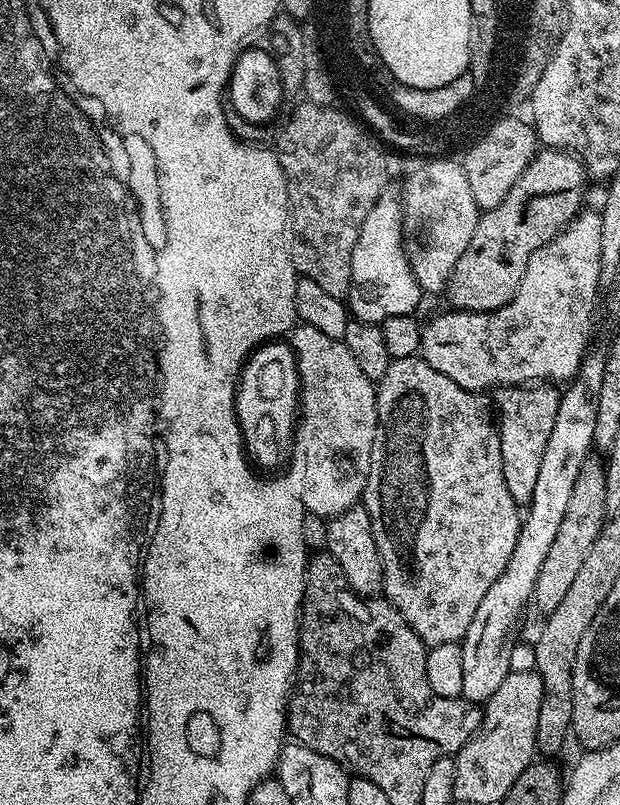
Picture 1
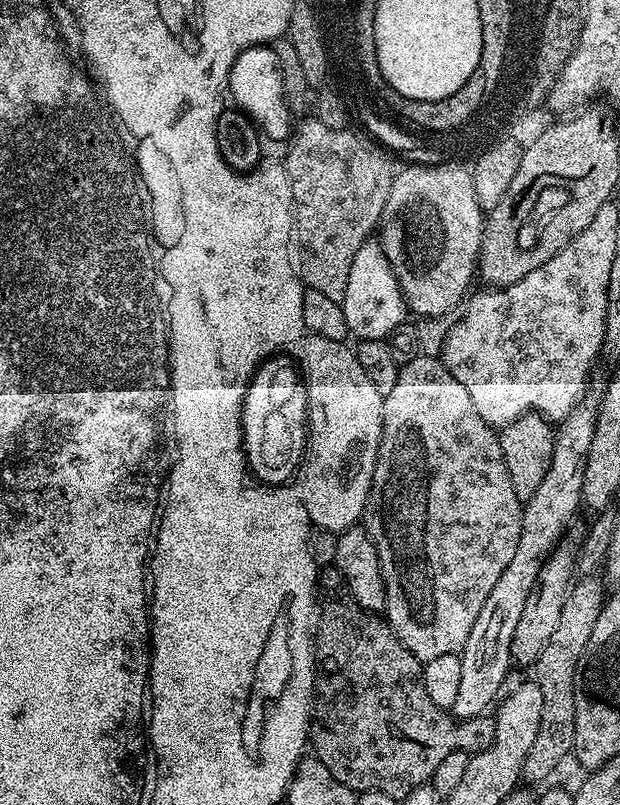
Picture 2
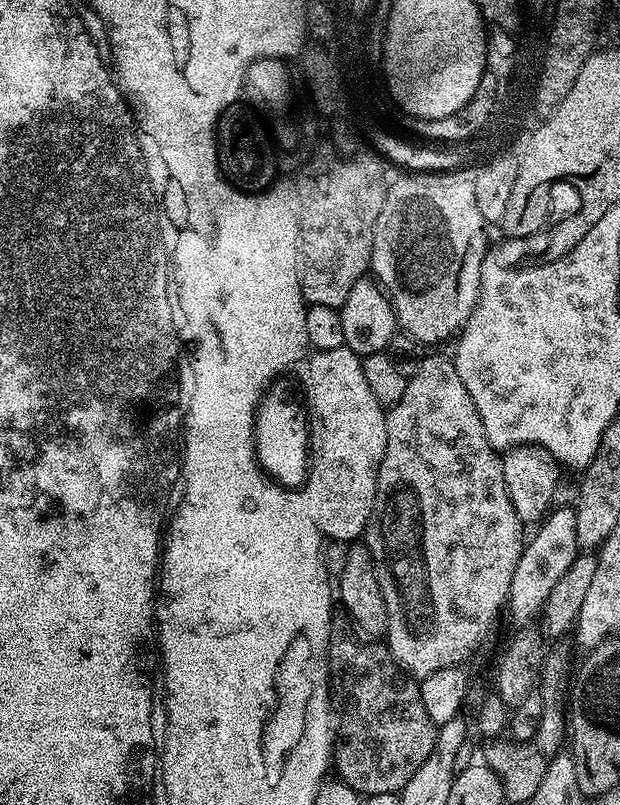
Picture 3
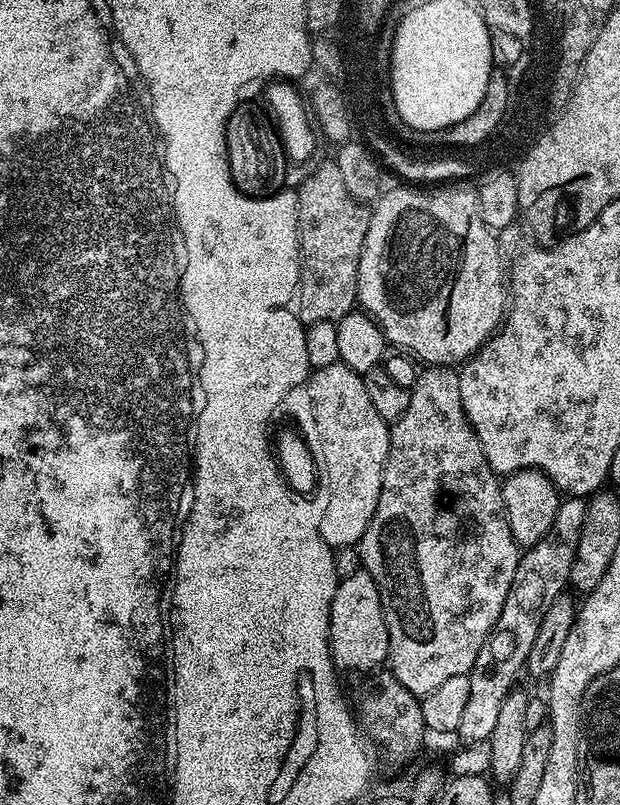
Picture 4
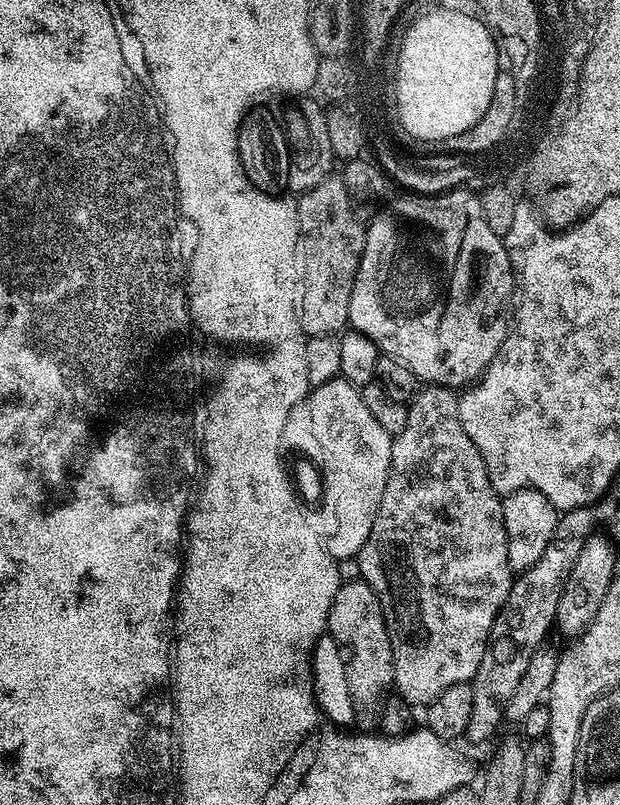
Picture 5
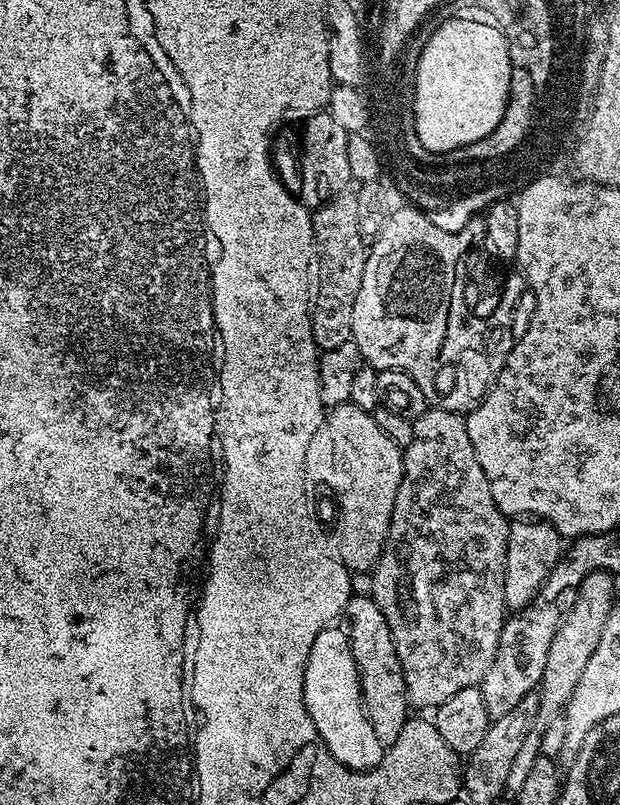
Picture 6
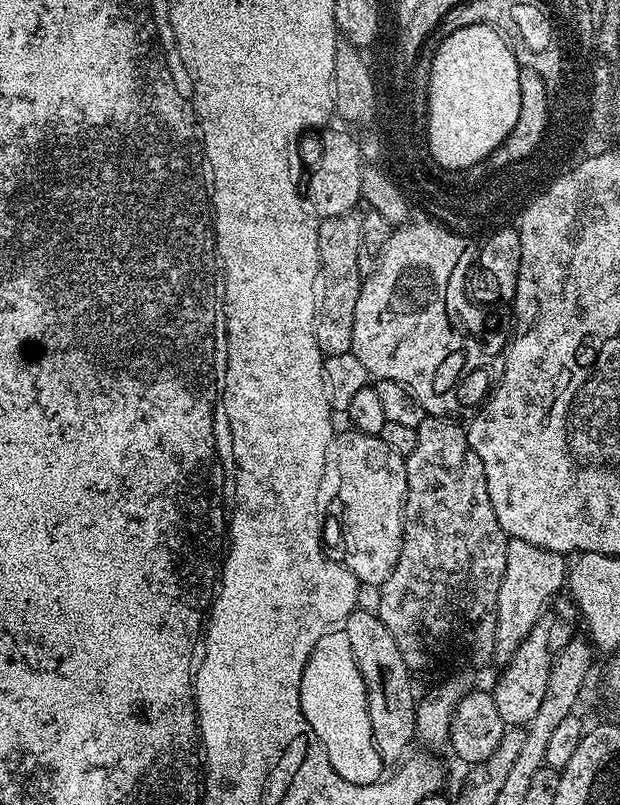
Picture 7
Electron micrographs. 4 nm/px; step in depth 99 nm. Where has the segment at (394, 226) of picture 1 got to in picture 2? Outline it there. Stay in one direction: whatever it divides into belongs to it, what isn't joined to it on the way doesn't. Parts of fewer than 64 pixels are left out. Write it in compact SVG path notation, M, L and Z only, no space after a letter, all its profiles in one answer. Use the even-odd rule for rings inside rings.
M369 238L354 254L354 263L350 266L350 279L346 282L342 301L346 314L346 326L349 333L357 341L387 340L388 335L399 324L405 323L409 315L408 303L404 301L402 290L398 286L398 278L394 278L394 270L382 250L379 239Z

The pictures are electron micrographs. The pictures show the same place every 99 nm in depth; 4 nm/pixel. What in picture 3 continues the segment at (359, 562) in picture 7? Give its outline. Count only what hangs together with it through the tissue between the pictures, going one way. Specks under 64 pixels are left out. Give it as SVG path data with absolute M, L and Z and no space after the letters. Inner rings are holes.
M342 347L338 350L313 351L312 357L303 365L304 368L304 398L302 397L303 407L306 409L307 428L308 428L308 447L310 449L310 463L308 466L307 479L302 485L302 501L308 507L308 515L314 522L314 526L320 531L321 537L330 540L345 542L356 542L363 537L364 529L368 527L368 519L372 513L372 507L376 501L376 471L380 468L380 459L384 457L386 450L386 412L378 402L378 398L370 390L366 382L364 373L364 361L356 355L354 350Z

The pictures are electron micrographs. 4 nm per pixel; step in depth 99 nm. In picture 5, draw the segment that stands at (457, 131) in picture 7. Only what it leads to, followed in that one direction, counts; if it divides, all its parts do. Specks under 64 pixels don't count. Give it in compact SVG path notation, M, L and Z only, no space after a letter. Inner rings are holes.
M432 12L429 16L427 14L421 15L407 27L407 35L404 37L404 45L400 52L399 68L395 76L397 114L400 116L402 126L412 128L418 134L448 134L448 128L468 128L474 126L486 114L494 94L496 76L501 72L500 58L496 56L496 43L492 41L492 36L488 32L484 21L480 19L479 15L471 15L467 16L464 12Z

